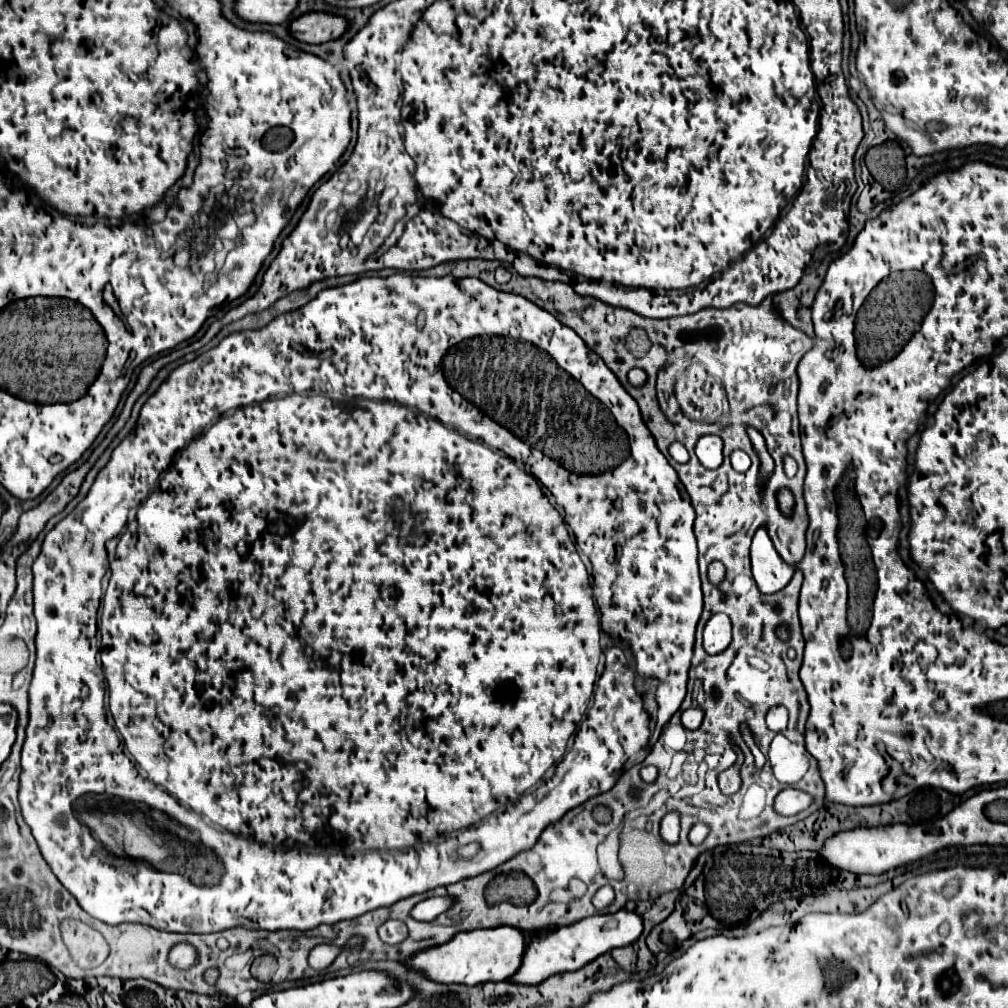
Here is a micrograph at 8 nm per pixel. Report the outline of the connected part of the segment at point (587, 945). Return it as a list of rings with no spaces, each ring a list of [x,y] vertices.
[[[620,909],[618,913],[610,913],[610,915],[586,917],[568,927],[558,927],[556,931],[550,931],[542,937],[534,937],[534,941],[526,945],[522,955],[522,965],[512,977],[508,977],[508,983],[538,985],[552,975],[558,975],[564,971],[576,971],[584,967],[586,963],[594,961],[602,953],[634,943],[640,937],[640,933],[642,933],[642,919],[636,913],[630,913],[626,909]]]

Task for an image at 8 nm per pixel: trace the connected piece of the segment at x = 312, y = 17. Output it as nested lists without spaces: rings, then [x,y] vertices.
[[[306,13],[288,23],[288,31],[294,39],[312,45],[338,39],[346,29],[346,19],[330,13]]]

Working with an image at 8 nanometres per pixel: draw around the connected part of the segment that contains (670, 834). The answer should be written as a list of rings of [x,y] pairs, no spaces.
[[[676,811],[666,813],[664,821],[662,821],[662,829],[660,835],[666,843],[676,843],[678,841],[678,833],[680,833],[680,815]]]

